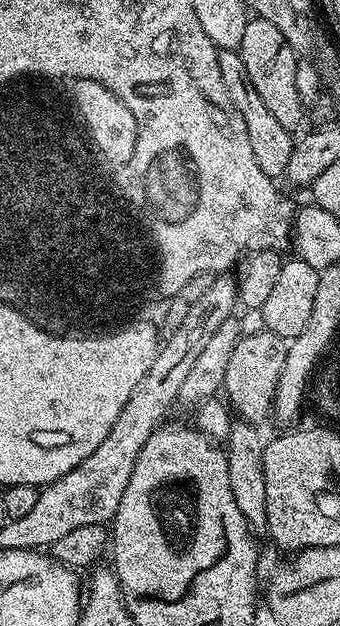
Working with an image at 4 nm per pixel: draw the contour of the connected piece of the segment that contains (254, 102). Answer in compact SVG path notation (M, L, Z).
M220 50L217 58L219 59L219 75L223 75L225 93L240 113L243 123L247 123L247 139L251 139L251 152L255 155L255 163L263 167L267 176L274 179L280 178L285 172L287 163L291 163L291 151L295 144L294 134L287 127L282 127L275 119L275 115L271 115L271 111L267 111L263 99L259 96L259 91L255 91L255 86L247 75L247 67L238 50Z

